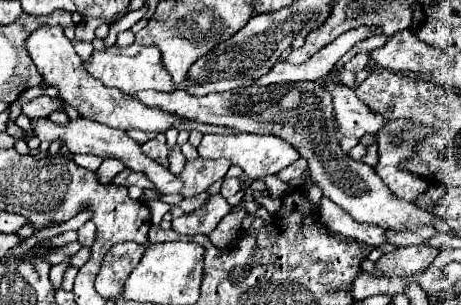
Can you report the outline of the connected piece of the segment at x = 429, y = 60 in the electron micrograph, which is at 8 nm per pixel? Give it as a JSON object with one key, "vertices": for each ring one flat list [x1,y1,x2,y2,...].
{"vertices":[[400,30,388,36,382,48,370,52,376,66,392,72,420,72,428,74,436,66,444,66,444,54,440,50,420,42,412,30]]}

